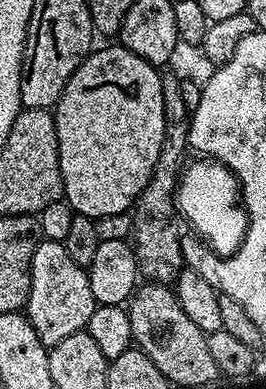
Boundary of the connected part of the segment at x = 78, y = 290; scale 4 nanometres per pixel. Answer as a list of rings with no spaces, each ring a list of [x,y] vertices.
[[[38,241],[35,256],[31,256],[31,292],[27,317],[42,344],[47,348],[54,346],[59,344],[59,340],[86,329],[91,312],[95,312],[97,305],[95,296],[91,296],[88,269],[75,264],[75,260],[67,256],[64,242]]]

